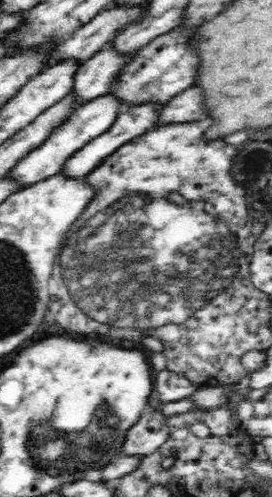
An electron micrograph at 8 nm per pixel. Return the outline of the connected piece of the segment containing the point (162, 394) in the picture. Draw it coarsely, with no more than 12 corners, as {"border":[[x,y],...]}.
{"border":[[168,369],[154,371],[153,388],[163,403],[189,398],[196,388]]}

